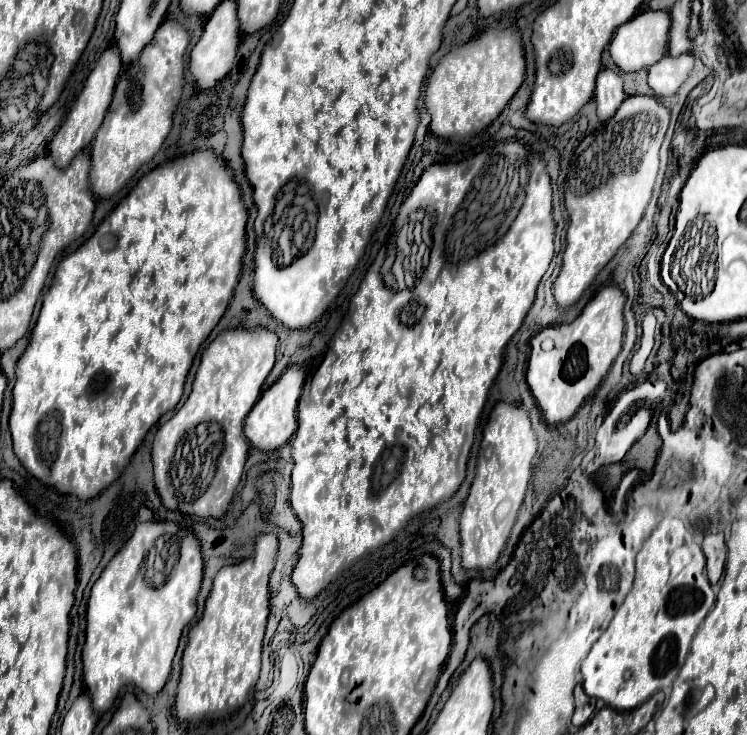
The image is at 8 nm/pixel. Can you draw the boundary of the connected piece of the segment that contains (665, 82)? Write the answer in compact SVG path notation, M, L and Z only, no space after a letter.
M666 54L662 60L648 68L648 86L654 90L658 98L672 96L688 78L692 66L694 66L692 54L682 54L676 58Z

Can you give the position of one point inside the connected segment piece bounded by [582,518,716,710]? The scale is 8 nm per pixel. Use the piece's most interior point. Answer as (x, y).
(650, 635)

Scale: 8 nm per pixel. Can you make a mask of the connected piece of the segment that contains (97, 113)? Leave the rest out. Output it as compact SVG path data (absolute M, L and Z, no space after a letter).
M112 46L100 56L96 68L90 72L88 80L84 82L84 90L80 92L76 104L72 106L70 114L66 116L66 122L60 126L60 130L56 132L56 136L50 142L50 156L54 158L58 168L66 168L70 164L70 160L78 152L82 152L92 142L92 138L96 136L96 130L100 128L100 124L102 124L102 120L106 116L108 104L112 100L112 94L114 94L114 88L116 88L116 80L118 80L118 74L120 74L120 66L122 66L120 52L118 52L116 46Z

